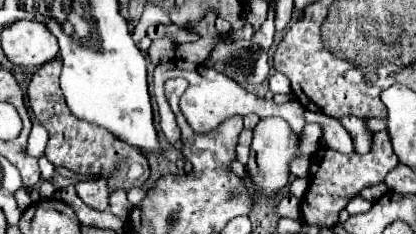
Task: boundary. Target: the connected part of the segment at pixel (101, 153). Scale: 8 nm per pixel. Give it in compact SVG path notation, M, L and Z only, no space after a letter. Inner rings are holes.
M53 59L53 61L45 63L43 67L39 67L29 81L29 105L35 113L35 117L41 121L41 125L49 131L49 145L45 151L47 159L53 165L55 163L67 163L67 169L71 169L75 173L97 175L97 177L109 175L109 189L141 187L149 177L147 175L147 159L143 157L143 153L137 147L111 135L107 129L73 117L73 113L65 105L65 97L63 97L61 87L59 87L59 73L61 73L61 61ZM133 161L137 161L145 167L145 175L131 185L127 181L127 167Z

